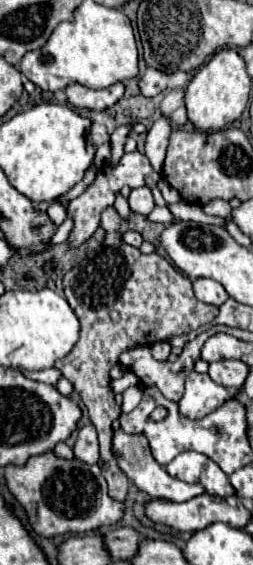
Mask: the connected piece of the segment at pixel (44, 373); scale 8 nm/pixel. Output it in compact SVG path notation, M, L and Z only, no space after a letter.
M54 367L50 369L42 369L42 371L28 371L28 369L18 369L20 373L24 373L28 379L34 379L34 381L42 381L42 383L50 383L50 385L56 385L56 381L62 377L62 373Z

